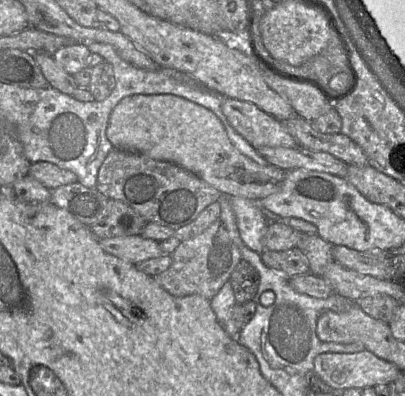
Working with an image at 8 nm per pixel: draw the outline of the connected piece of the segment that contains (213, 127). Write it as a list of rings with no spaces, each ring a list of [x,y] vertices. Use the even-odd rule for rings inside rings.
[[[172,94],[130,95],[112,110],[106,136],[113,148],[143,154],[157,161],[176,164],[200,177],[223,195],[261,200],[280,189],[285,170],[273,165],[260,166],[240,153],[230,142],[219,118],[207,108]]]

